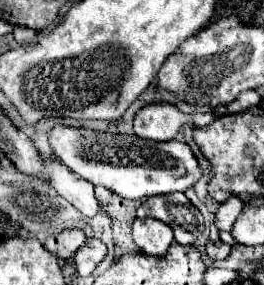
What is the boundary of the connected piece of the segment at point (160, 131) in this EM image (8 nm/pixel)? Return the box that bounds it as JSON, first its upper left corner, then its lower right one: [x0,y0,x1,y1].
[134,103,218,141]

